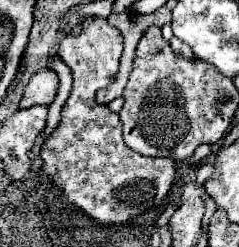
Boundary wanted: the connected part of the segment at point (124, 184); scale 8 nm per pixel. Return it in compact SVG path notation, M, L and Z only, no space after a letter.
M106 18L84 20L78 36L68 34L58 48L58 56L72 70L72 92L62 106L62 120L50 138L42 144L44 170L64 190L70 202L82 208L88 216L104 224L124 224L130 218L156 208L174 182L174 160L146 158L122 140L122 122L108 106L94 102L98 88L114 82L118 60L122 54L122 34L108 24Z

